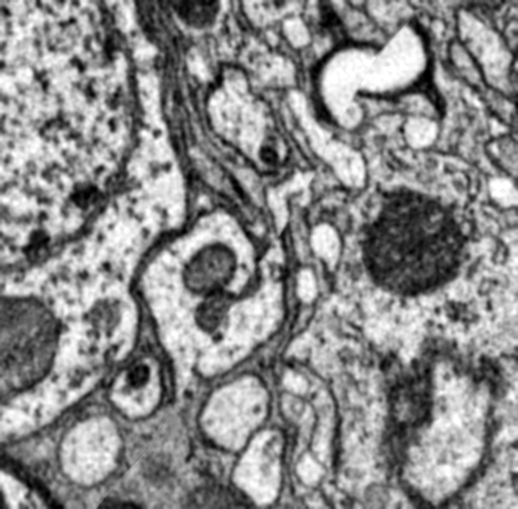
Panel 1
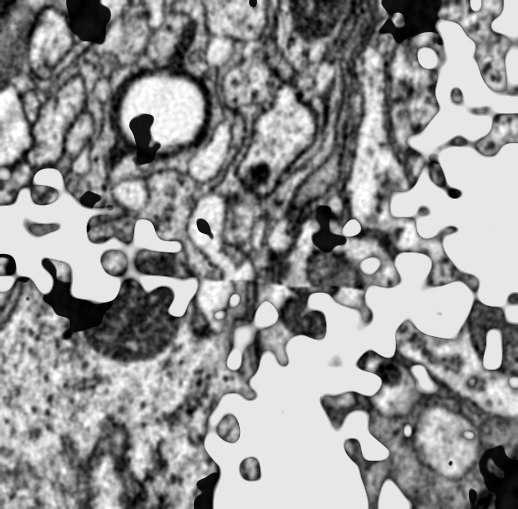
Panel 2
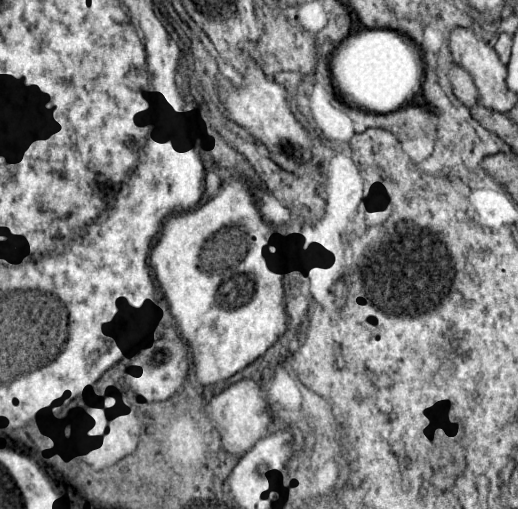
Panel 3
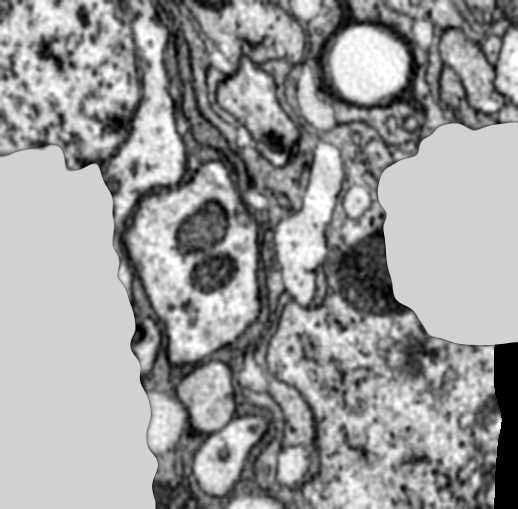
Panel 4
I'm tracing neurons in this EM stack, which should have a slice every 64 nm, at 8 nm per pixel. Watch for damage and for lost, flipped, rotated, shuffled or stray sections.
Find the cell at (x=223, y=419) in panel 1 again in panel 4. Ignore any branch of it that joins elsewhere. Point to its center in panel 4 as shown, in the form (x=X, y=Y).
(x=208, y=392)

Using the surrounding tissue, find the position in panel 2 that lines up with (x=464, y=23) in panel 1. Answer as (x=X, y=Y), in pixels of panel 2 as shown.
(x=78, y=90)

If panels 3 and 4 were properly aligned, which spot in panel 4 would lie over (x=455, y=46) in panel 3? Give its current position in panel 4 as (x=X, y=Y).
(x=443, y=45)

